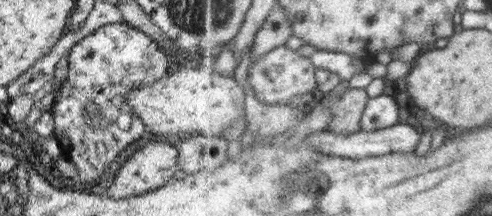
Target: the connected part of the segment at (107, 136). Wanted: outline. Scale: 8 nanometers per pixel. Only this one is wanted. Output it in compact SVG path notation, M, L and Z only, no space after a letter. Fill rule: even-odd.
M112 23L94 30L77 41L67 54L66 80L49 110L54 121L52 135L62 154L74 163L78 179L96 187L94 181L116 155L146 131L142 120L126 104L124 95L160 79L169 70L168 58L154 39L126 23ZM90 103L98 108L96 119L90 119L86 113Z

